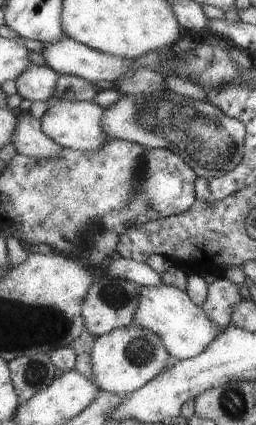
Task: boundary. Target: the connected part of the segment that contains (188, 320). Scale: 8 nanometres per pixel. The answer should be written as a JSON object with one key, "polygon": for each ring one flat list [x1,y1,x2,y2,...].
{"polygon":[[165,286,142,287,139,308,135,311,134,325,161,336,170,355,190,359,201,354,226,328,207,315,205,308,193,302,190,295,178,288]]}

